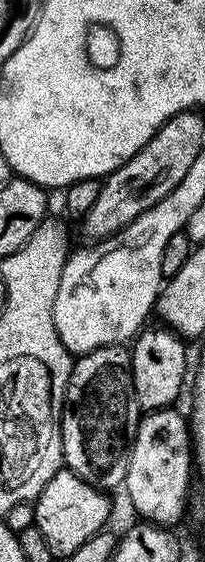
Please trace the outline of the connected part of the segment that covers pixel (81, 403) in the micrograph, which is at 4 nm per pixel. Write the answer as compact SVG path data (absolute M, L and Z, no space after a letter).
M125 345L105 346L81 355L70 367L66 400L62 403L62 461L65 469L97 490L111 492L123 485L128 472L130 449L138 431L140 407L130 375L130 350Z

